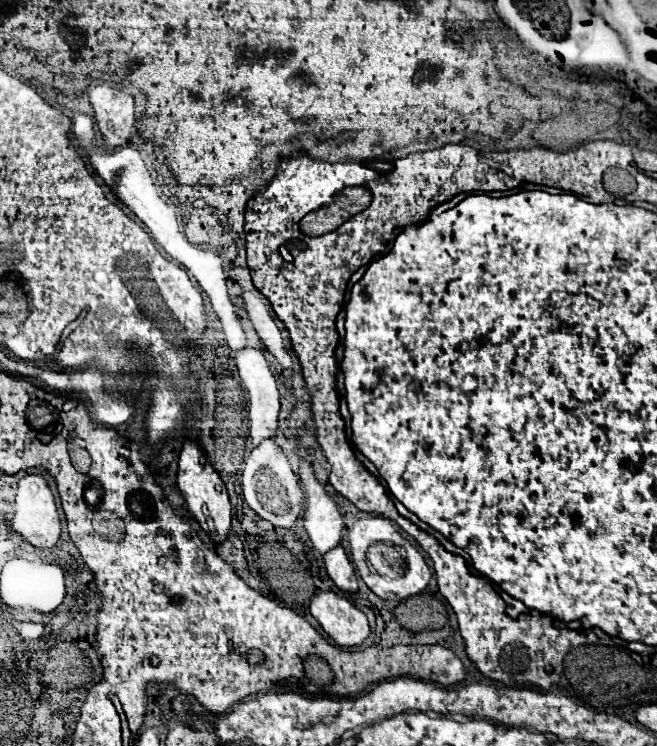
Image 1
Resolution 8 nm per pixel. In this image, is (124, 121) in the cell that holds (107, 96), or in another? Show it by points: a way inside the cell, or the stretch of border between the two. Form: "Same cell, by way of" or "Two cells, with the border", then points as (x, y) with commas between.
Same cell, by way of (113, 111)

